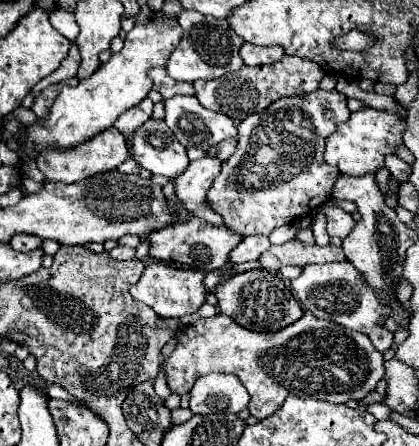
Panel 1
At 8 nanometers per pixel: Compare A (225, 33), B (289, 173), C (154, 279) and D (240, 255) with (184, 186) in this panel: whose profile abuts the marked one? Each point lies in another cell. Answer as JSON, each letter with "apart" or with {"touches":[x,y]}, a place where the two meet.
{"A":"apart","B":{"touches":[207,193]},"C":"apart","D":"apart"}

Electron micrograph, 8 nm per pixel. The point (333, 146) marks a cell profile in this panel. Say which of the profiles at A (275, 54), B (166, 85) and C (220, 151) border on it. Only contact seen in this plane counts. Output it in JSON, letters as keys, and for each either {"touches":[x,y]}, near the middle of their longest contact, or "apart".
{"A":"apart","B":"apart","C":"apart"}

